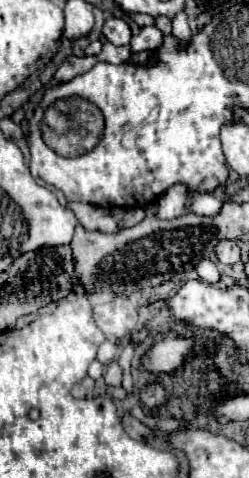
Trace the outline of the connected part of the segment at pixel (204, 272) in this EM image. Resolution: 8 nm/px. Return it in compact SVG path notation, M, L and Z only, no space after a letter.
M202 260L200 264L198 264L198 276L200 276L200 280L204 280L204 282L212 282L212 284L216 284L216 282L220 282L220 272L218 272L218 266L212 262L212 260Z

